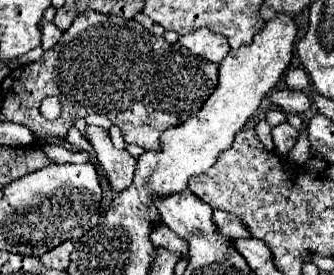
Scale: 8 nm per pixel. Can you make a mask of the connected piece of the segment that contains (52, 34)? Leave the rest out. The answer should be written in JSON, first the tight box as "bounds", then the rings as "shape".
{"bounds":[41,20,61,50],"shape":[[[41,20],[41,48],[43,50],[49,50],[57,44],[57,40],[61,38],[61,30],[53,24],[53,22],[47,22],[47,20]]]}

